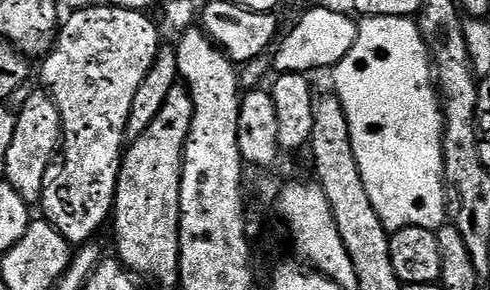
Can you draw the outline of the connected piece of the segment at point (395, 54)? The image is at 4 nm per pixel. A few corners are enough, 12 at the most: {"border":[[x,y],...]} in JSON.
{"border":[[362,16],[332,73],[390,231],[447,221],[420,24]]}

